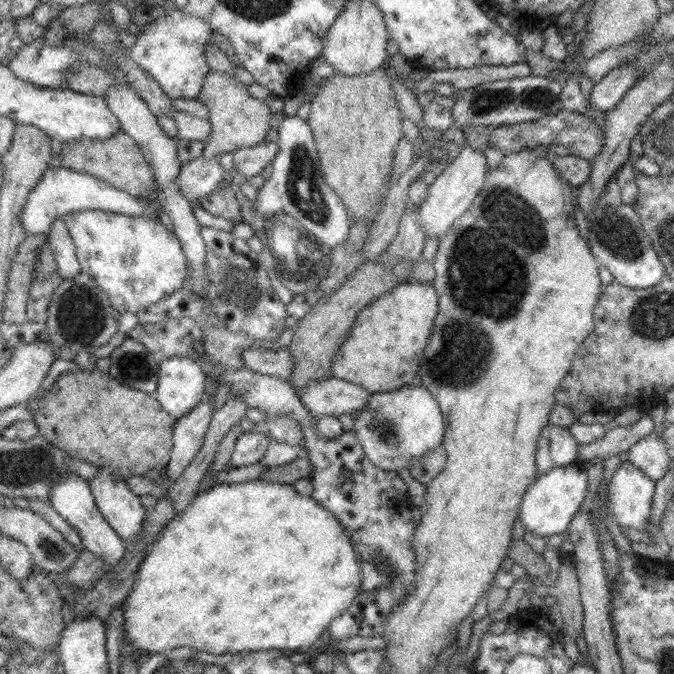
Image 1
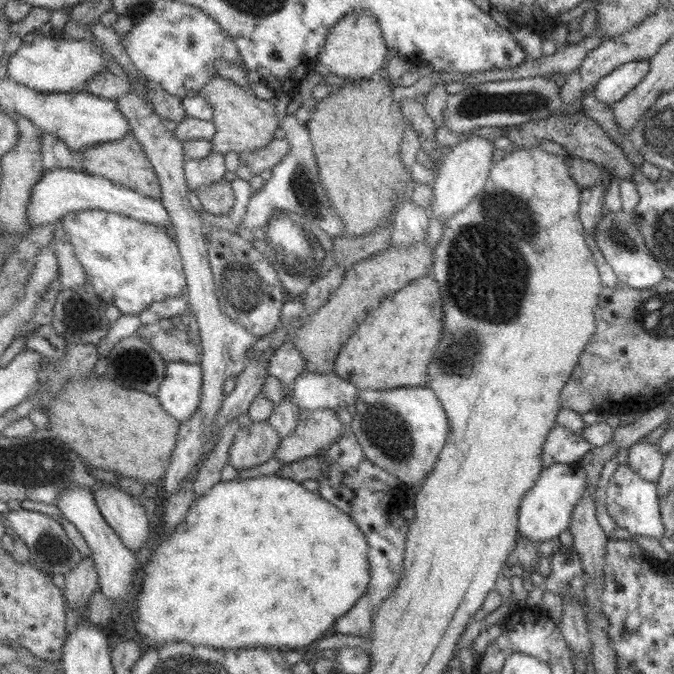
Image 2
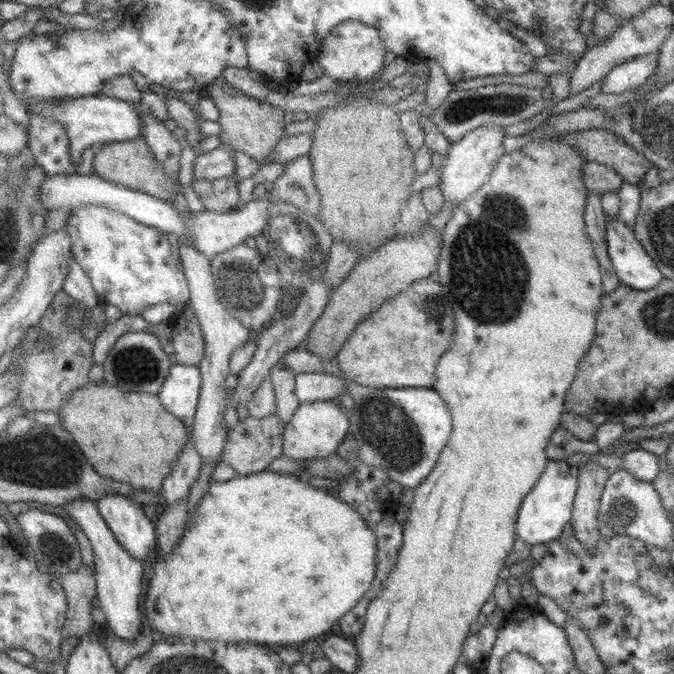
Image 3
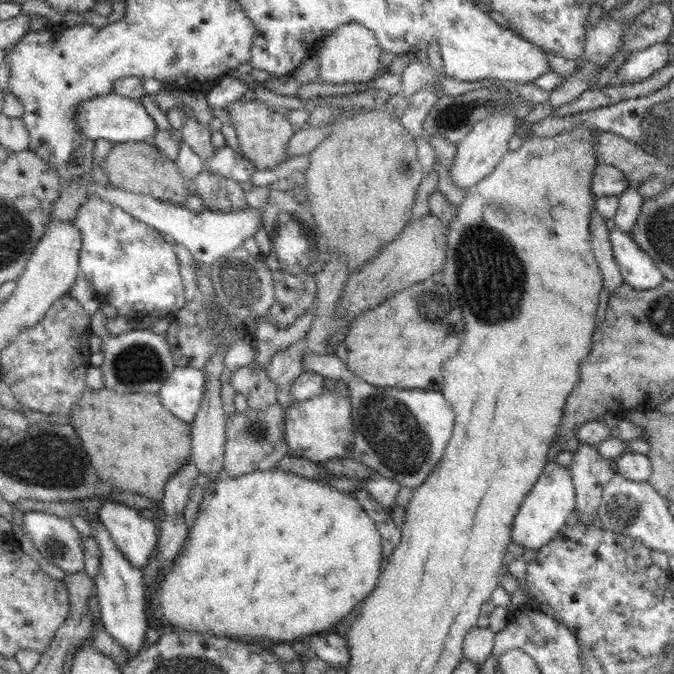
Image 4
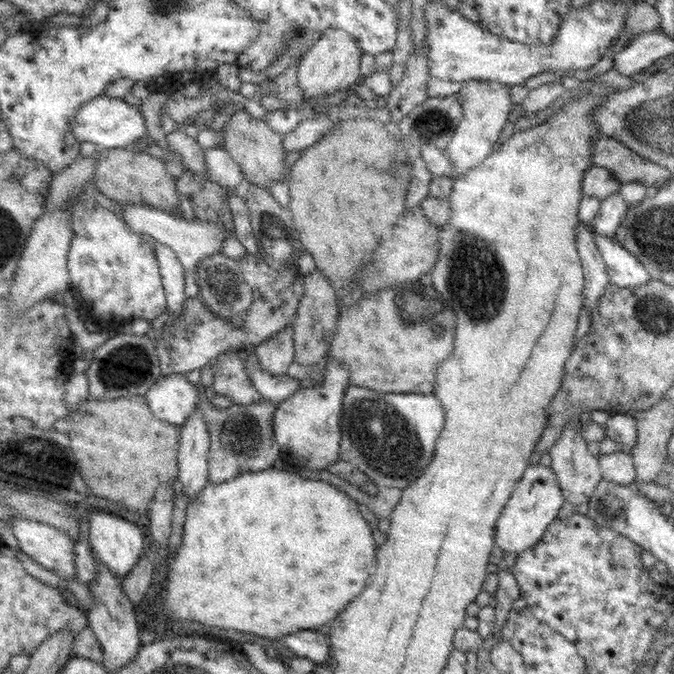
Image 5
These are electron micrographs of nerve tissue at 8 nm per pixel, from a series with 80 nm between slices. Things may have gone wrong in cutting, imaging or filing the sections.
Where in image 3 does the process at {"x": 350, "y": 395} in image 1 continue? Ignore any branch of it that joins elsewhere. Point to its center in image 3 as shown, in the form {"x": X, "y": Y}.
{"x": 311, "y": 388}

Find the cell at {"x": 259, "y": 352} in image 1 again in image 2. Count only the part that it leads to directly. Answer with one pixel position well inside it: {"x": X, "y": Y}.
{"x": 285, "y": 364}

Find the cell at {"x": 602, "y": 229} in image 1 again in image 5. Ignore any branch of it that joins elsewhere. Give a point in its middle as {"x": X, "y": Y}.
{"x": 623, "y": 270}

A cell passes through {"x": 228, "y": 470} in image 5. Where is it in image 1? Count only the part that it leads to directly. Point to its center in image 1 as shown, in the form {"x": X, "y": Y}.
{"x": 249, "y": 448}

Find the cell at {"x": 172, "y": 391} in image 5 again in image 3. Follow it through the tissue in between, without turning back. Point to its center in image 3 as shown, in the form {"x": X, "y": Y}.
{"x": 181, "y": 396}

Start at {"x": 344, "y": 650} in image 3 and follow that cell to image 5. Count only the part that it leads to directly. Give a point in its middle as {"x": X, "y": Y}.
{"x": 308, "y": 643}

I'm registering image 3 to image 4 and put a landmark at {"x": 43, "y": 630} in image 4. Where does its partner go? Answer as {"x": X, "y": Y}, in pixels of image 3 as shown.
{"x": 43, "y": 630}

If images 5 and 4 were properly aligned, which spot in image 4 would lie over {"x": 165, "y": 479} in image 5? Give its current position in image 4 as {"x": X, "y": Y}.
{"x": 179, "y": 475}

